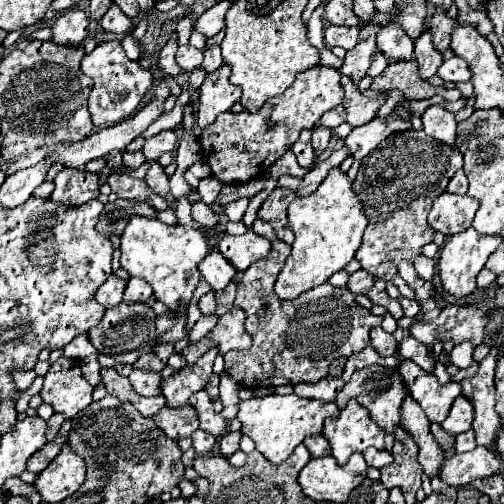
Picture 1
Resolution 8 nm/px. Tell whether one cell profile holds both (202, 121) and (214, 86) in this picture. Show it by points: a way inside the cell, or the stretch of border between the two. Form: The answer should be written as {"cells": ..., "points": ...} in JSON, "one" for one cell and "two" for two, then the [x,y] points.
{"cells":"one","points":[[209,104]]}

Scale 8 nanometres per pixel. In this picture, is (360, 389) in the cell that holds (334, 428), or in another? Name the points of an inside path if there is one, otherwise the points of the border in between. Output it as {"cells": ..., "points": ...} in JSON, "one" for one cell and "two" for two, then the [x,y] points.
{"cells":"two","points":[[342,410],[345,409],[351,399],[354,399],[363,405],[365,409],[368,409],[373,421],[376,421],[388,432]]}

